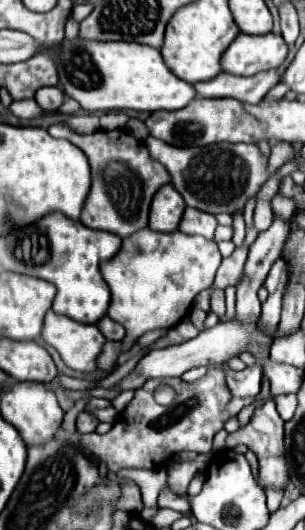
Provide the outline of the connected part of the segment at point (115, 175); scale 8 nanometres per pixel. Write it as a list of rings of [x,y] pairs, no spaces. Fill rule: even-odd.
[[[54,124],[48,128],[54,138],[64,138],[76,144],[90,160],[92,188],[86,198],[80,222],[94,230],[106,230],[120,238],[126,238],[148,226],[150,202],[160,186],[170,184],[170,174],[162,164],[150,158],[144,142],[130,136],[126,130],[100,130],[94,134],[76,134],[66,124]]]

